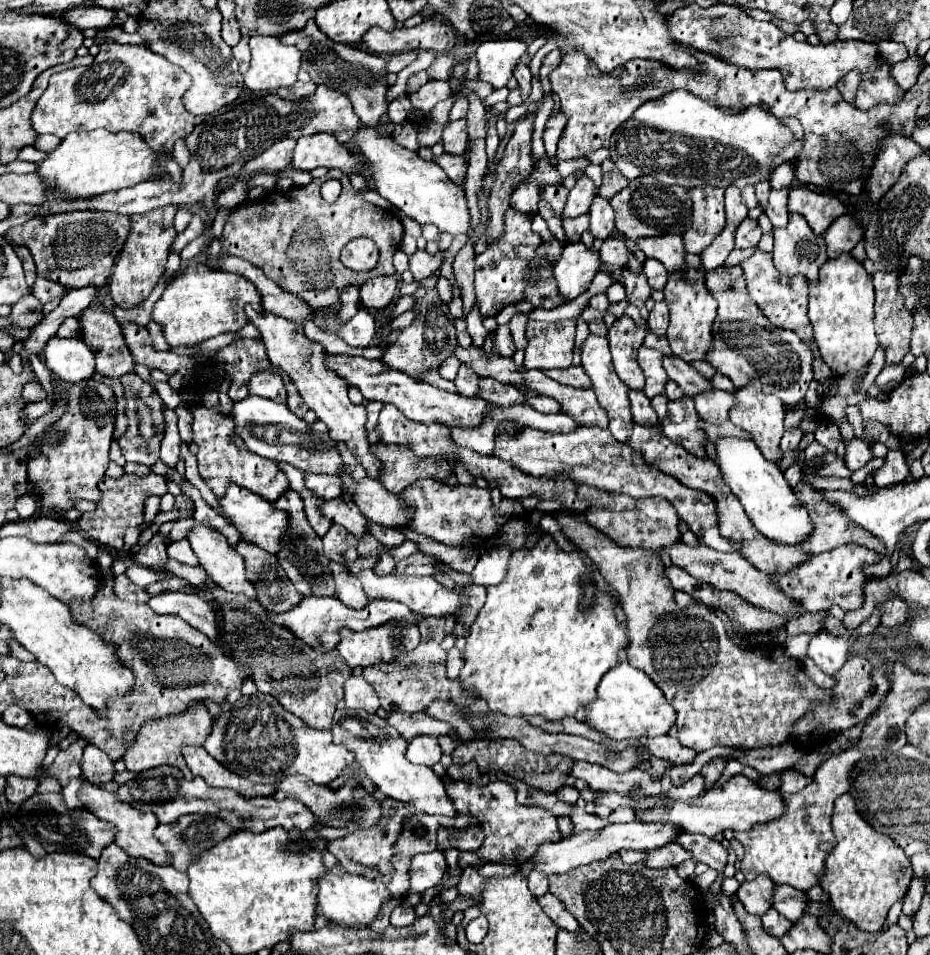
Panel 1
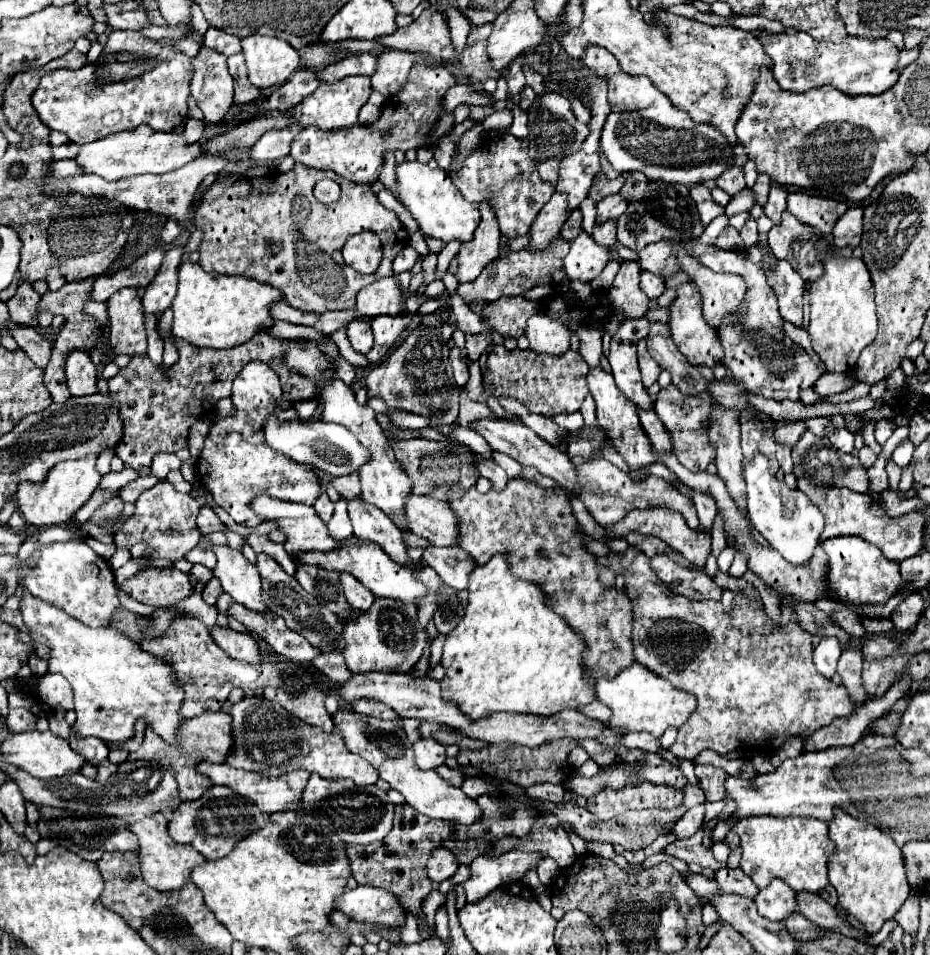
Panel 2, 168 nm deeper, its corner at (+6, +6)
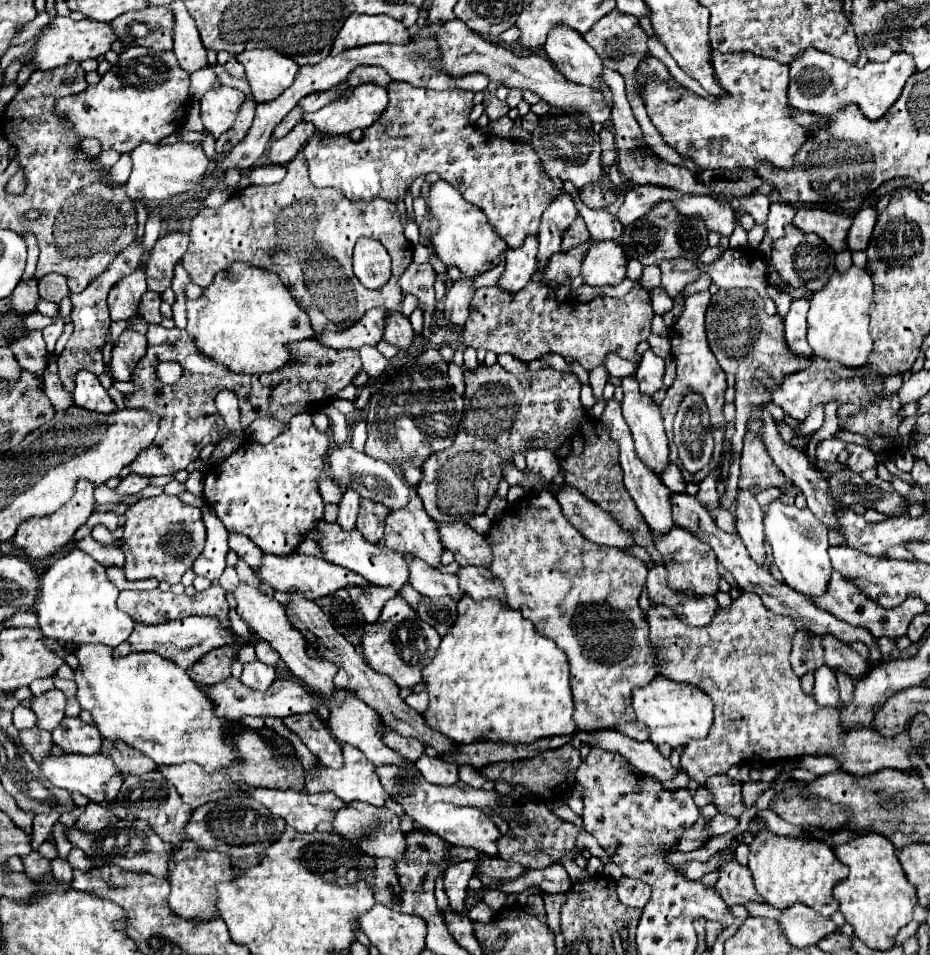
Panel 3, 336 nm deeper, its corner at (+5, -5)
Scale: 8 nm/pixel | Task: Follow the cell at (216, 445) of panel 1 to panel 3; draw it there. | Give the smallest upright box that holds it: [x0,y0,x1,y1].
[204,413,328,555]

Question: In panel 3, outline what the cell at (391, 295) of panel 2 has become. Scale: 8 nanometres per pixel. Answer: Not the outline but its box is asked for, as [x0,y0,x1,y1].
[384,311,414,349]

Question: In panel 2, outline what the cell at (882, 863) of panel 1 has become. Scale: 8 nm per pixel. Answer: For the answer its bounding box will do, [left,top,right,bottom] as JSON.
[829,808,911,934]

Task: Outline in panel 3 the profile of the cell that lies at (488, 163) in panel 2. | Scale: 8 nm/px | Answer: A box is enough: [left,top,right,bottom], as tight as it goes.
[302,81,562,249]

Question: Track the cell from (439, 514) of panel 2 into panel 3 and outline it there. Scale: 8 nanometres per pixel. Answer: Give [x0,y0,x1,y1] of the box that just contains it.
[438,523,490,567]

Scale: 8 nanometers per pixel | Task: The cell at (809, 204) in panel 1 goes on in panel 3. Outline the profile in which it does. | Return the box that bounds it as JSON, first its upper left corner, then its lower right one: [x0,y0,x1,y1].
[794,208,852,251]

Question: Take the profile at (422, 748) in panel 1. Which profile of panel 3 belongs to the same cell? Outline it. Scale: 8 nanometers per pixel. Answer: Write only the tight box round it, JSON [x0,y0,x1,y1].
[416,755,458,785]

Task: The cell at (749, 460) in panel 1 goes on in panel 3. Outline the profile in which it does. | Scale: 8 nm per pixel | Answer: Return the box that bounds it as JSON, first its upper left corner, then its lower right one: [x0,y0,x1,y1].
[764,499,832,597]

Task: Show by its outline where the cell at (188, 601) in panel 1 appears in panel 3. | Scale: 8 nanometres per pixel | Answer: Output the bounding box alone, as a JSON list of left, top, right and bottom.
[240,661,276,689]

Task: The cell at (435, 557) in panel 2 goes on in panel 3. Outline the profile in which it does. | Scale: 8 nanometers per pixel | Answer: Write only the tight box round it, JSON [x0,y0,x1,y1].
[458,567,504,601]

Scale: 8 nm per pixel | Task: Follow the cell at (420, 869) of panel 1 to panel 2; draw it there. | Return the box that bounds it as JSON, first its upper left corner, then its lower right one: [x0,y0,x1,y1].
[427,848,459,882]

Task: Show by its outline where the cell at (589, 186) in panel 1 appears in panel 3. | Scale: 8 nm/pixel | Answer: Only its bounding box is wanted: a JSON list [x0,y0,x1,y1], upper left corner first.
[498,235,538,293]

